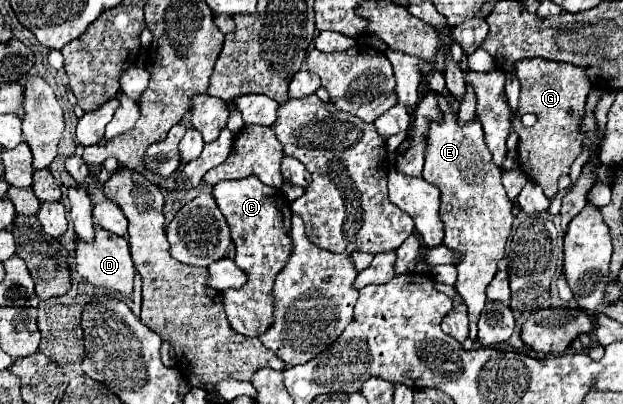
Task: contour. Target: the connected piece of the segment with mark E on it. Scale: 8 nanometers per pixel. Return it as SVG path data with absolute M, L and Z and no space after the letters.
M440 95L438 97L440 109L444 113L442 123L430 123L428 131L428 151L426 151L426 165L424 165L424 179L432 185L436 185L442 193L442 203L440 203L440 221L444 223L444 239L442 243L460 253L460 263L456 263L458 279L456 279L456 291L462 297L462 301L468 307L468 319L470 319L470 339L476 339L476 323L480 317L480 311L486 305L486 285L494 279L498 271L498 263L504 257L504 243L510 235L512 227L512 201L508 201L504 193L504 185L500 181L502 171L494 165L492 155L484 143L484 133L480 121L472 121L464 127L456 125L456 115L452 113L452 105Z

